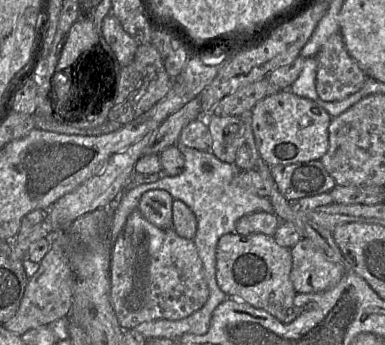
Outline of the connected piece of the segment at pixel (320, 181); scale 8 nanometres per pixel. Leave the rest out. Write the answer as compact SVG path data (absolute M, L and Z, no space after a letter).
M321 161L271 166L279 192L290 202L331 191L337 184Z

